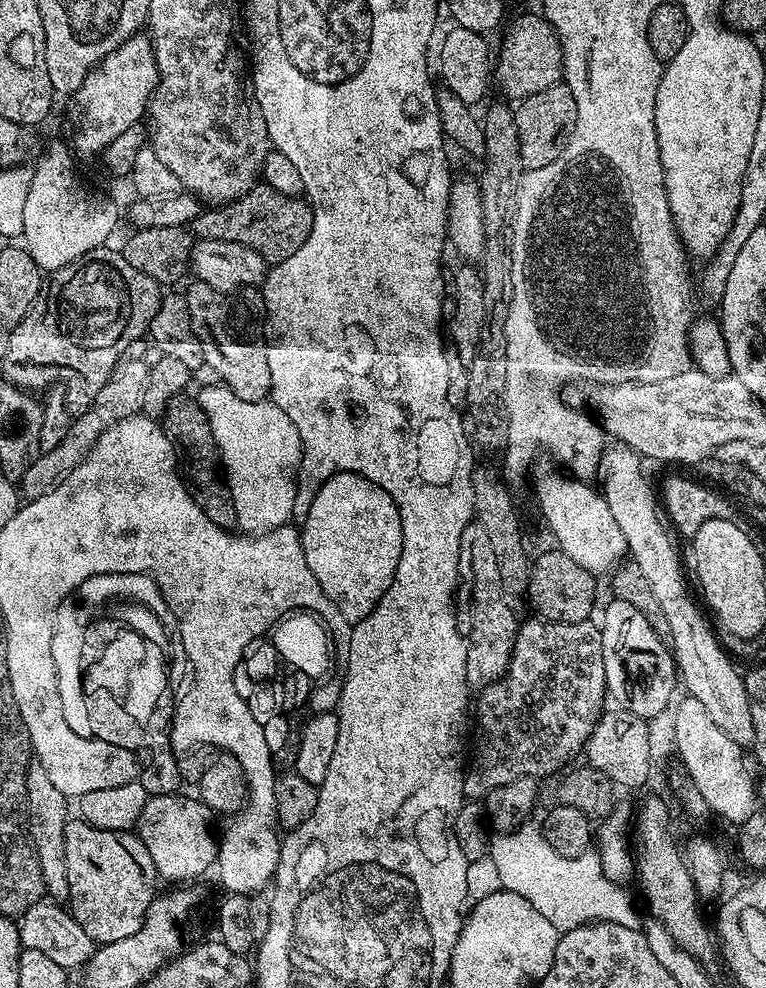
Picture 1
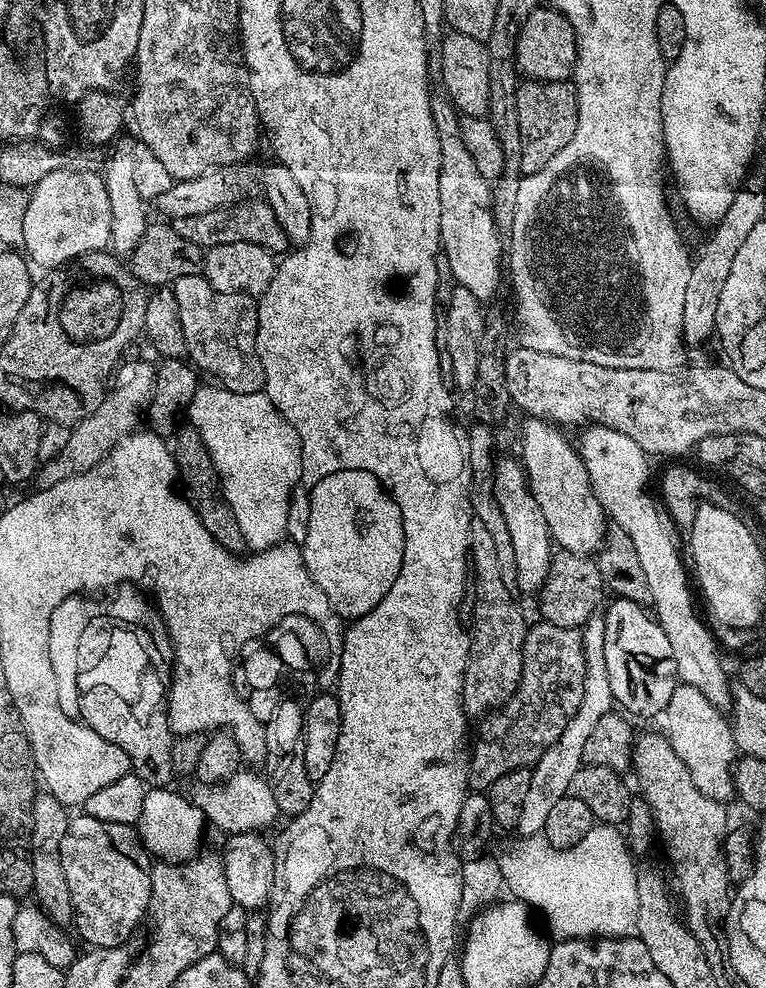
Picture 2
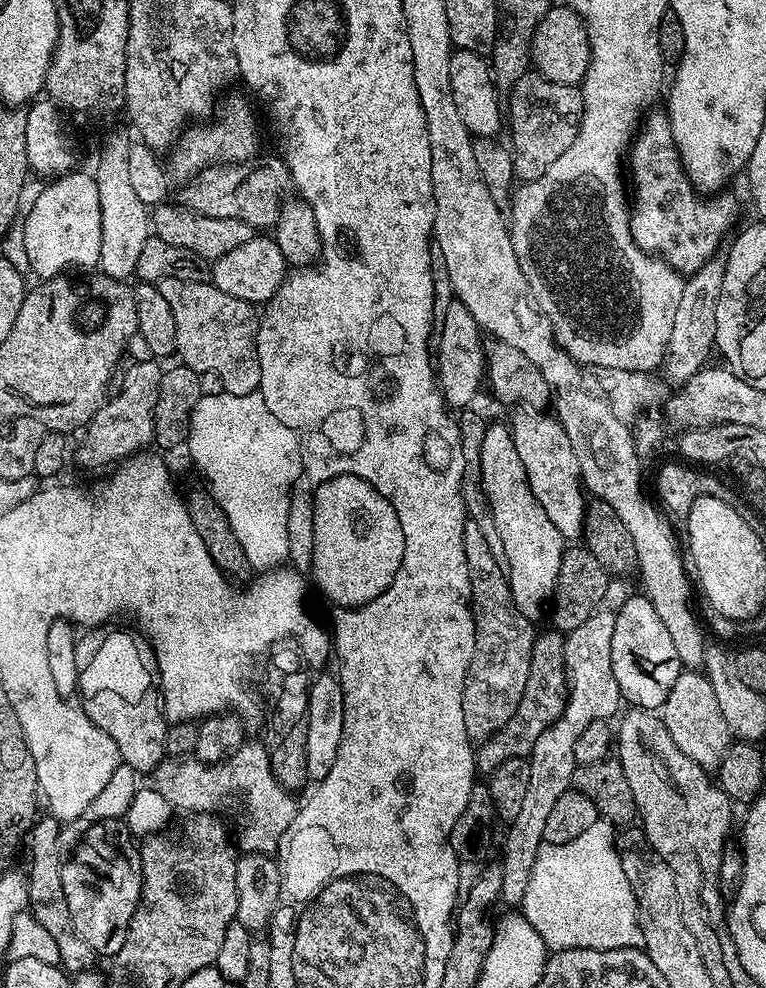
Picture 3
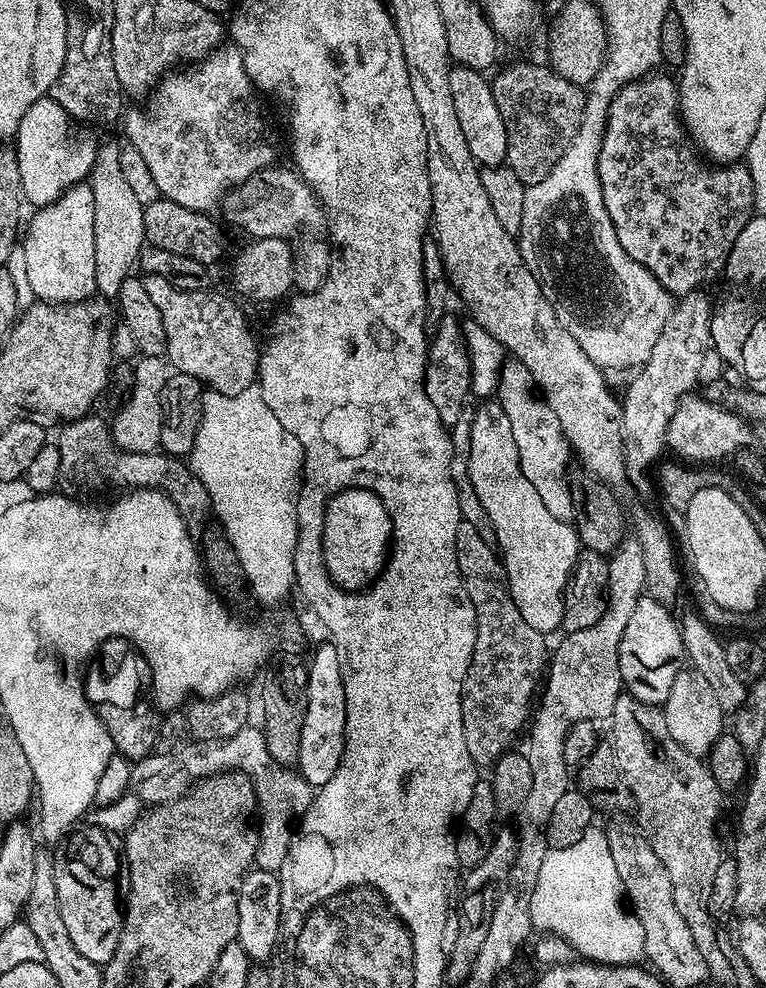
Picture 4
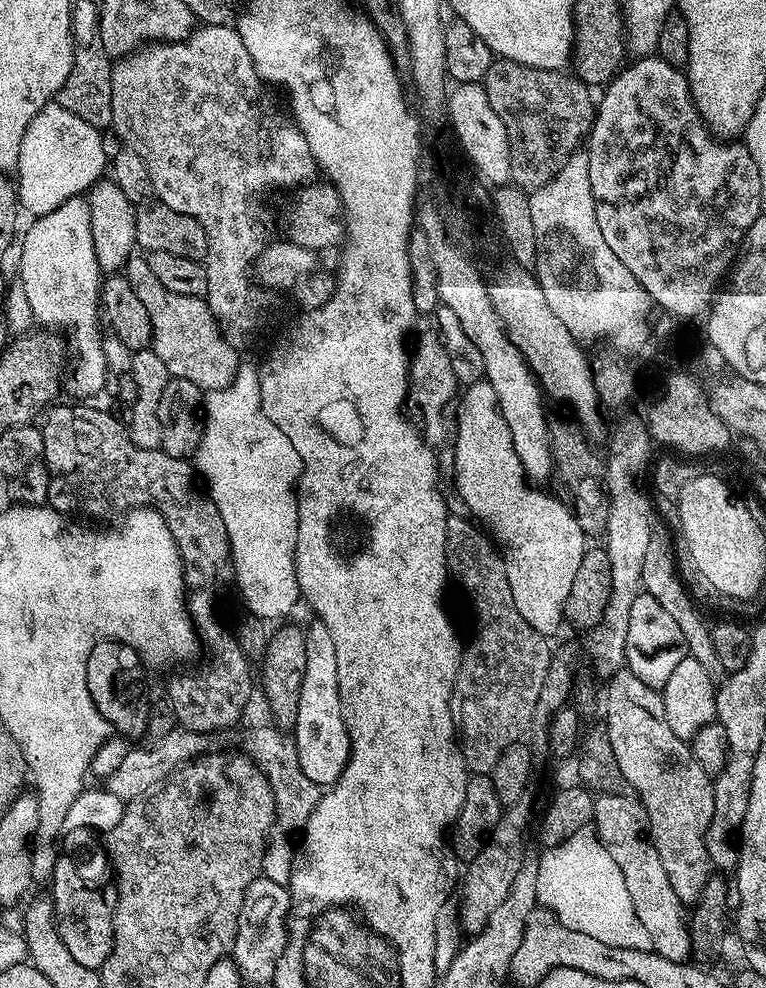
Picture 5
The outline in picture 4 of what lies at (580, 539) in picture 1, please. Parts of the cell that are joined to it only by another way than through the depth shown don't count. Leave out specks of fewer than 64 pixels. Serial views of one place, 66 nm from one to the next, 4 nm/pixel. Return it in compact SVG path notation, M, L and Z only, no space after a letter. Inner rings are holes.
M505 359L494 396L510 422L514 442L518 445L518 462L522 466L522 474L526 474L530 486L538 490L550 514L559 520L571 521L574 516L574 492L572 496L564 479L568 476L568 459L571 461L574 453L568 447L568 439L566 434L562 434L562 425L558 423L554 410L550 410L544 397L538 394L530 370L526 370L522 362Z

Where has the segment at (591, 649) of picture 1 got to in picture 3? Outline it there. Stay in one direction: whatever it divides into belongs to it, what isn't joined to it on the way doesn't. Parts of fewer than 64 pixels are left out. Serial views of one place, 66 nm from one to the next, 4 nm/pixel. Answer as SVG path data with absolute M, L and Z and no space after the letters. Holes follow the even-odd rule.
M555 630L541 631L534 642L534 654L530 658L530 678L514 718L475 749L476 767L481 773L490 774L502 762L510 758L527 758L532 755L532 747L542 733L552 727L562 714L568 695L568 675L564 673L564 636Z

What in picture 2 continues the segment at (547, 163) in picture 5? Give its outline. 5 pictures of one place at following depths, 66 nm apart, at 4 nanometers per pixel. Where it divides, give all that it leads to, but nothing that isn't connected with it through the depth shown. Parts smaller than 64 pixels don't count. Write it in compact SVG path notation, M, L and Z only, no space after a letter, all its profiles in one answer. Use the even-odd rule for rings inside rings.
M568 80L558 82L524 82L517 90L518 123L521 130L522 173L537 172L574 138L578 126L578 98L575 83Z

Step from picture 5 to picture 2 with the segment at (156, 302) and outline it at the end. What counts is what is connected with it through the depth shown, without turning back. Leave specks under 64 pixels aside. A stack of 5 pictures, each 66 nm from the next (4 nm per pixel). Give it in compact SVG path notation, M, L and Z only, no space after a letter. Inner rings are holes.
M204 275L178 278L170 286L178 302L184 351L201 373L217 376L219 383L238 394L254 394L264 386L264 371L256 349L257 301L241 292L214 290Z

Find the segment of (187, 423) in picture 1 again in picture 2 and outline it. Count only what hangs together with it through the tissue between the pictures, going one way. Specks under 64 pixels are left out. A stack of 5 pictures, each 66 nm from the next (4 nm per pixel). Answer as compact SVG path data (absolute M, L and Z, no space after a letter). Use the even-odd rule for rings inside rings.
M191 426L179 429L174 440L174 455L179 483L182 488L184 484L185 488L183 488L182 495L194 510L194 514L198 514L198 522L202 522L202 526L206 526L206 530L210 530L210 538L214 538L214 542L218 542L218 546L222 546L227 552L243 553L246 545L242 538L242 530L238 530L238 522L234 522L234 510L230 510L230 506L224 501L208 452L200 443L198 433Z

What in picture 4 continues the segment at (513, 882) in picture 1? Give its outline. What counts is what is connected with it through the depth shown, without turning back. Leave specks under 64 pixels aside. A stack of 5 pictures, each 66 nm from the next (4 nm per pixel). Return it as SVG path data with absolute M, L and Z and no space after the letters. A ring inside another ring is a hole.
M603 827L588 828L586 834L582 834L582 838L570 846L549 848L530 901L530 918L533 929L561 936L573 949L590 954L591 959L601 963L639 965L645 959L642 922L638 922L638 918L626 907L624 884L618 878L614 858L610 858L608 833Z

